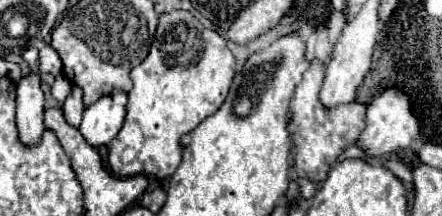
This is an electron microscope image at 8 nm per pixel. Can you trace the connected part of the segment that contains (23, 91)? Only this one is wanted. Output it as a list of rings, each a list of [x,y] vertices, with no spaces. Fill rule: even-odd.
[[[30,75],[16,83],[16,127],[22,145],[34,147],[44,133],[44,95],[40,77]]]

